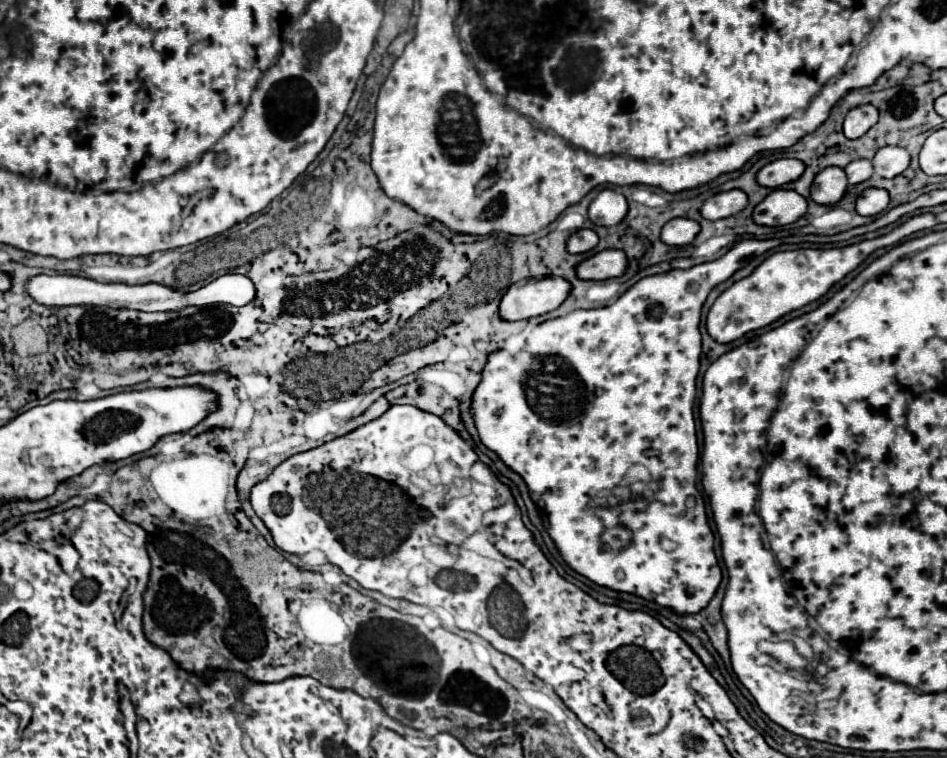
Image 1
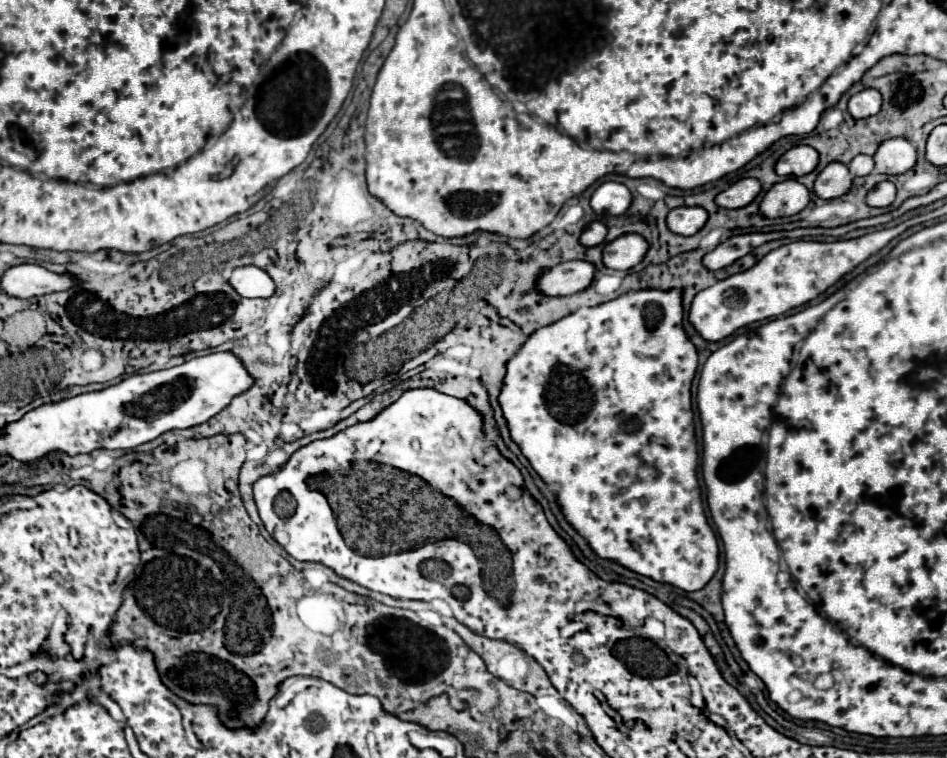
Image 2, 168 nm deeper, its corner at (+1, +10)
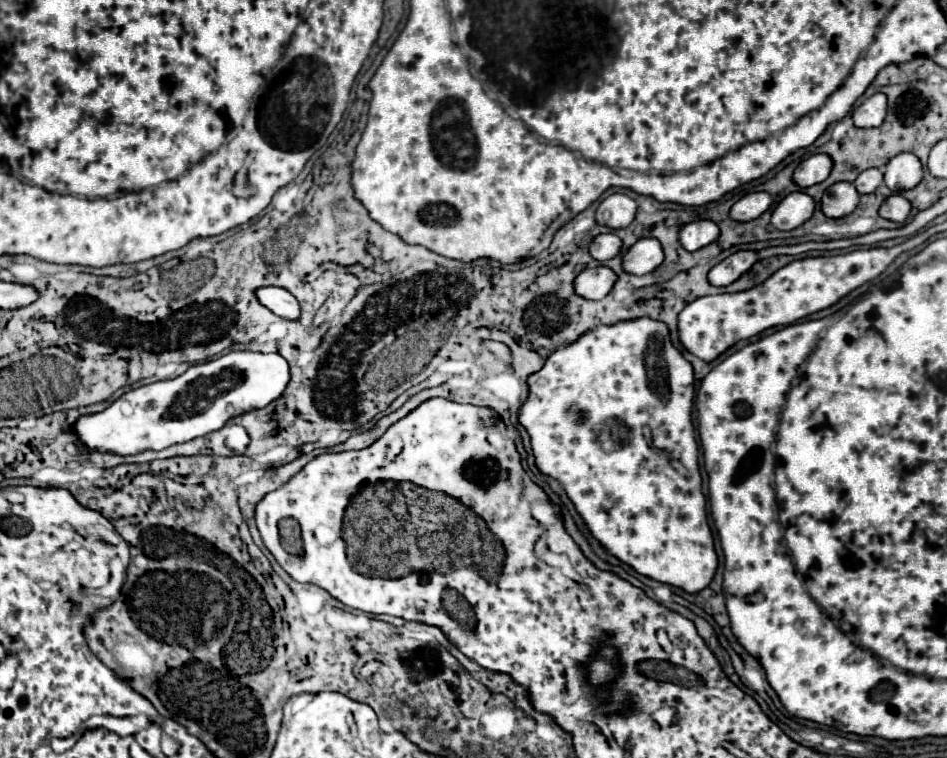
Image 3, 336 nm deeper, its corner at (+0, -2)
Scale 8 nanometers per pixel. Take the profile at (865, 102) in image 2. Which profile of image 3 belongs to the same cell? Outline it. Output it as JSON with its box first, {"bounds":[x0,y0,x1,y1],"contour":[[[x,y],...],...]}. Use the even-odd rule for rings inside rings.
{"bounds":[853,93,887,127],"contour":[[[875,93],[867,101],[863,101],[853,111],[855,127],[879,127],[887,113],[887,97],[883,93]]]}

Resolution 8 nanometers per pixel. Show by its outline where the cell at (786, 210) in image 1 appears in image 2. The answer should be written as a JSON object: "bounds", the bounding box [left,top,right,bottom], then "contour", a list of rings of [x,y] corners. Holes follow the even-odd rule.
{"bounds":[760,179,810,217],"contour":[[[796,179],[776,183],[762,199],[760,211],[766,217],[790,217],[800,213],[810,203],[808,189]]]}

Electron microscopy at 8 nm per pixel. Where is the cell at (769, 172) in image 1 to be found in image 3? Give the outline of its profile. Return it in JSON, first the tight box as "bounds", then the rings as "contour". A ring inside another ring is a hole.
{"bounds":[793,155,833,187],"contour":[[[811,155],[803,163],[799,163],[799,167],[793,173],[793,181],[799,187],[817,185],[827,179],[827,175],[831,173],[831,167],[833,167],[833,161],[829,155]]]}

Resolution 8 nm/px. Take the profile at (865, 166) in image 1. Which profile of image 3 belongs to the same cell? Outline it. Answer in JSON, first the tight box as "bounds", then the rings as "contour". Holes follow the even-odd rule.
{"bounds":[853,169,883,195],"contour":[[[865,169],[863,173],[859,173],[859,177],[853,181],[855,189],[863,195],[863,193],[873,193],[879,185],[883,183],[883,173],[881,169]]]}

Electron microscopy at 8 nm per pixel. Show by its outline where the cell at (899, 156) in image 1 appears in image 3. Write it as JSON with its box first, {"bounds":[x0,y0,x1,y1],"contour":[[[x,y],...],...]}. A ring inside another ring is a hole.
{"bounds":[885,153,921,193],"contour":[[[899,153],[885,165],[885,185],[899,193],[905,189],[913,189],[921,181],[921,161],[913,153]]]}

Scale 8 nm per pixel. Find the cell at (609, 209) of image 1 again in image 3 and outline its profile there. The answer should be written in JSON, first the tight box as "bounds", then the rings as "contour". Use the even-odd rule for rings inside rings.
{"bounds":[595,193,637,229],"contour":[[[613,193],[607,199],[601,201],[601,205],[597,207],[595,219],[599,225],[611,227],[611,229],[621,229],[627,227],[637,211],[637,203],[623,195],[623,193]]]}

